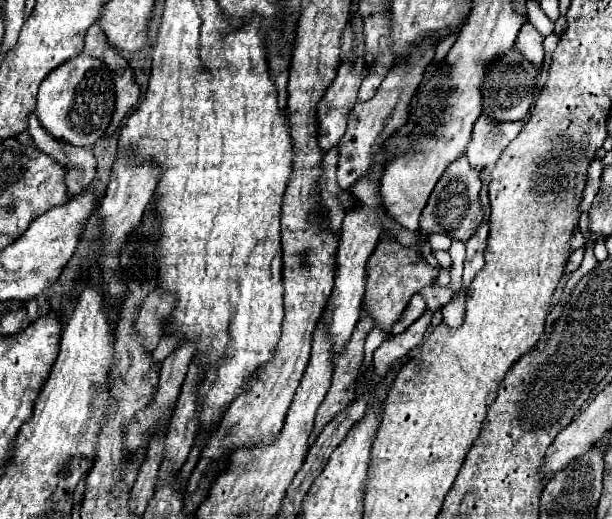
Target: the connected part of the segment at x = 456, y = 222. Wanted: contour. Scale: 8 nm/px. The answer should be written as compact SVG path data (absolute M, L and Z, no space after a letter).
M465 155L451 163L447 171L441 175L437 187L433 189L423 213L421 213L421 231L425 235L429 233L443 233L451 239L465 241L469 235L473 235L473 227L477 227L477 219L481 219L481 209L477 207L477 195L481 191L481 179L479 175L469 167L469 161Z

